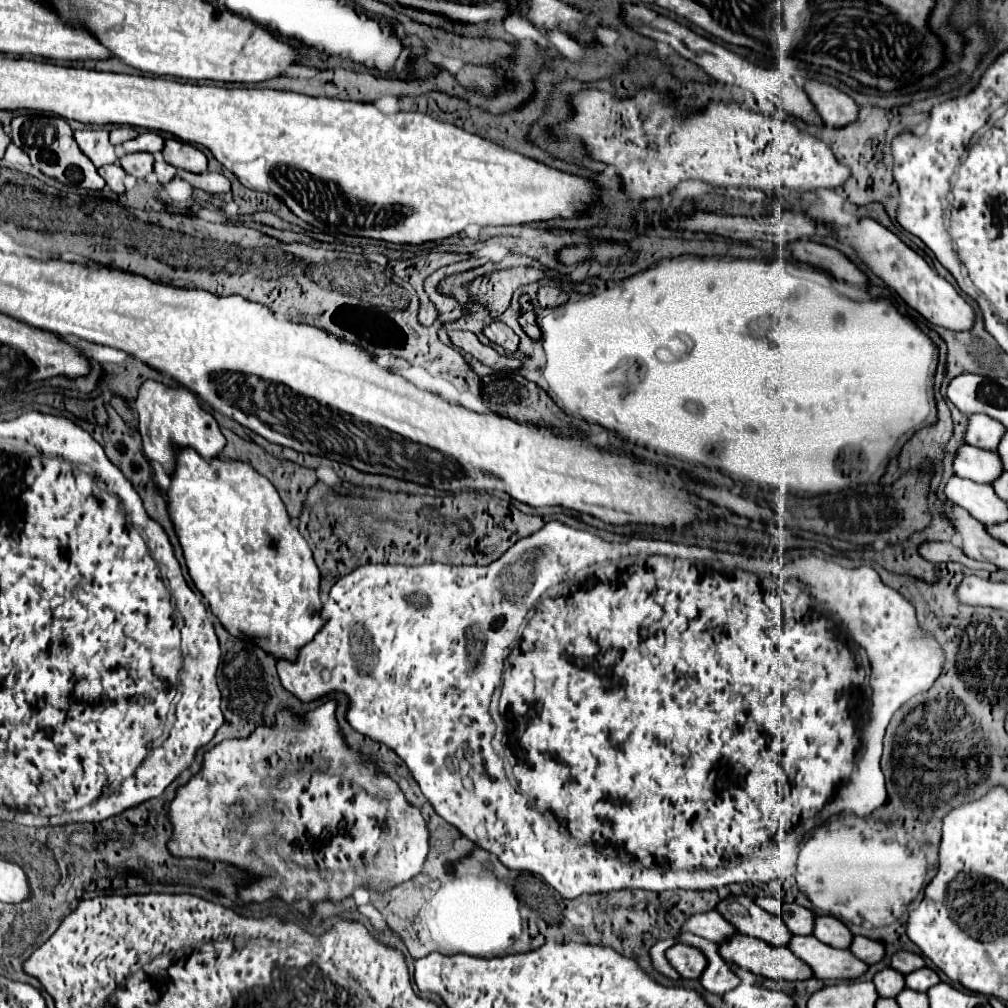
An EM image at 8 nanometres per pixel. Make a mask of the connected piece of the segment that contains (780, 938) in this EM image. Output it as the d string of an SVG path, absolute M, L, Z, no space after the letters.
M745 897L745 911L747 911L747 915L745 917L741 917L741 915L735 915L735 913L729 913L727 911L727 901L723 901L721 905L719 905L719 911L735 925L735 929L739 931L739 933L743 933L743 935L751 935L751 937L755 937L755 939L761 939L761 941L765 941L765 943L769 943L769 945L783 945L783 947L787 947L789 945L789 941L791 941L791 931L787 929L787 925L779 919L779 917L775 917L775 915L771 915L771 913L767 913L767 911L763 911L761 907L757 907L749 897Z

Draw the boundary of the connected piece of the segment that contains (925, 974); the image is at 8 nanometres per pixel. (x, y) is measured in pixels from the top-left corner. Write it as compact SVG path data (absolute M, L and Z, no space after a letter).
M929 967L917 969L917 971L913 971L913 973L909 973L909 975L905 977L907 987L913 989L913 991L929 991L929 989L931 989L933 985L937 985L939 981L941 981L939 975L937 975L933 969L929 969Z

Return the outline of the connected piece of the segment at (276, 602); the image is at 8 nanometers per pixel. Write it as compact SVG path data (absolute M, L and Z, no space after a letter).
M183 449L177 451L177 469L171 477L167 497L189 575L207 599L211 613L221 621L229 635L237 639L261 639L261 647L277 661L295 661L299 649L307 645L325 625L321 619L323 605L319 597L321 573L313 561L307 541L293 527L283 501L279 501L275 487L241 461L205 461L193 449Z

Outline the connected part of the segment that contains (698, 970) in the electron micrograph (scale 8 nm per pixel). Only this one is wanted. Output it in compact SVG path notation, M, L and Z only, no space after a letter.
M677 943L677 945L669 947L667 959L677 969L677 973L685 979L699 979L703 969L707 967L705 955L697 947L691 947L685 943Z

